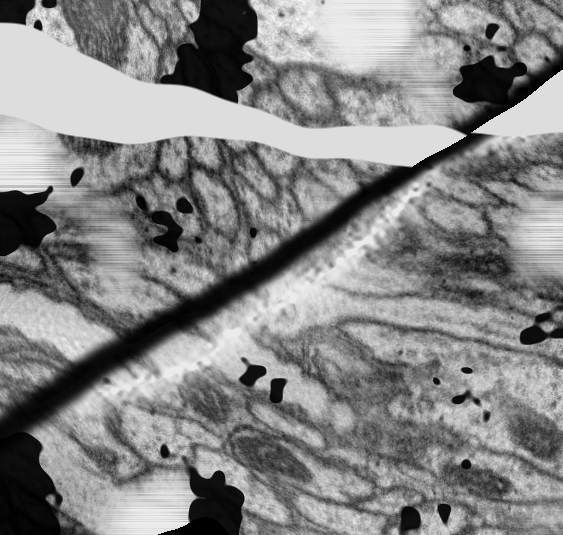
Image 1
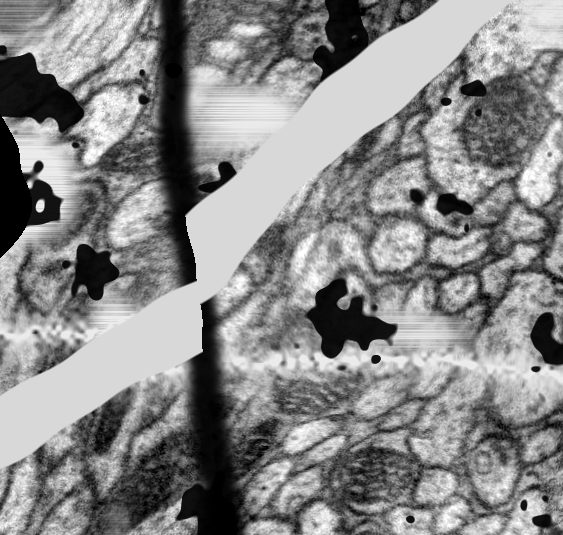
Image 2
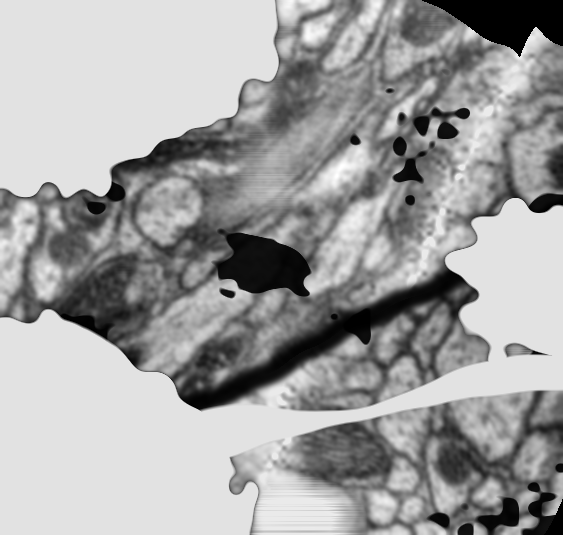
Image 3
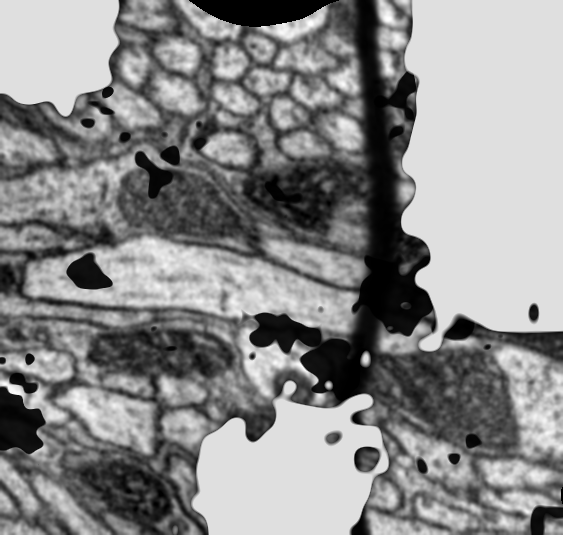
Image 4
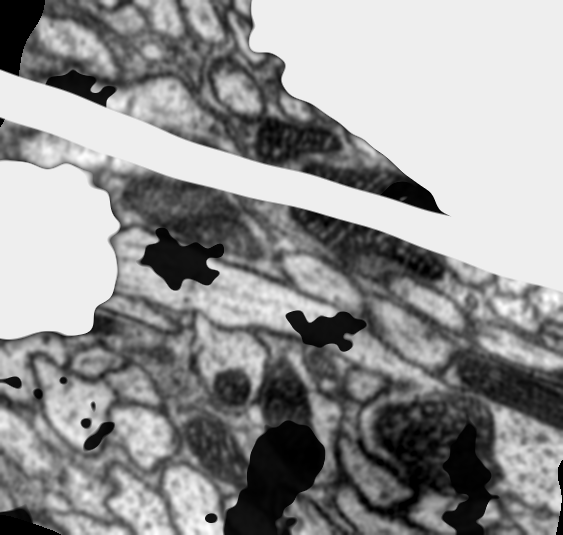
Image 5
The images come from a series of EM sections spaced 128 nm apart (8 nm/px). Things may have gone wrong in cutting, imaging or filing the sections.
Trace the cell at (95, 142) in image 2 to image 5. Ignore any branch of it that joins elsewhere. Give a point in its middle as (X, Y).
(198, 508)

